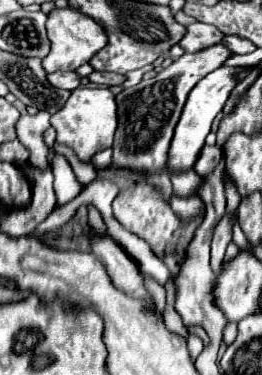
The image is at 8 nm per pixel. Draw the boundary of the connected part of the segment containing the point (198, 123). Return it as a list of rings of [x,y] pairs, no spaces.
[[[219,67],[213,73],[209,73],[205,79],[199,81],[199,85],[195,85],[195,89],[189,93],[189,99],[185,103],[185,109],[181,113],[181,119],[175,127],[175,135],[171,141],[171,149],[169,149],[169,159],[167,159],[167,173],[185,173],[191,171],[199,159],[199,153],[205,145],[205,137],[211,131],[213,119],[217,117],[217,113],[223,111],[233,87],[237,85],[237,73],[241,71],[241,67]]]

